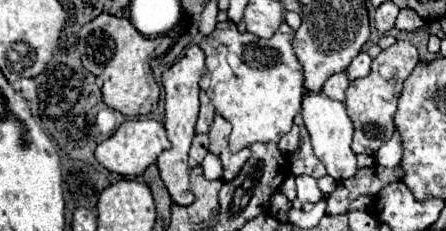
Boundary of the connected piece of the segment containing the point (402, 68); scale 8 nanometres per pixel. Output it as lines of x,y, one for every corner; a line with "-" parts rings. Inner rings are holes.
397,40
393,46
383,50
371,64
371,74
359,80
353,80
347,88
347,114
353,120
355,136
353,136
353,152
373,156
385,142
389,142
395,124
393,116
397,112
397,100
401,96
401,84
419,64
419,56
413,44

